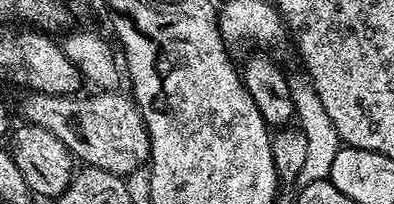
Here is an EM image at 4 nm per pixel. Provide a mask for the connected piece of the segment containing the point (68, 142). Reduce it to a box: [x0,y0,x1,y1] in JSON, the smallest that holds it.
[20,91,152,175]

